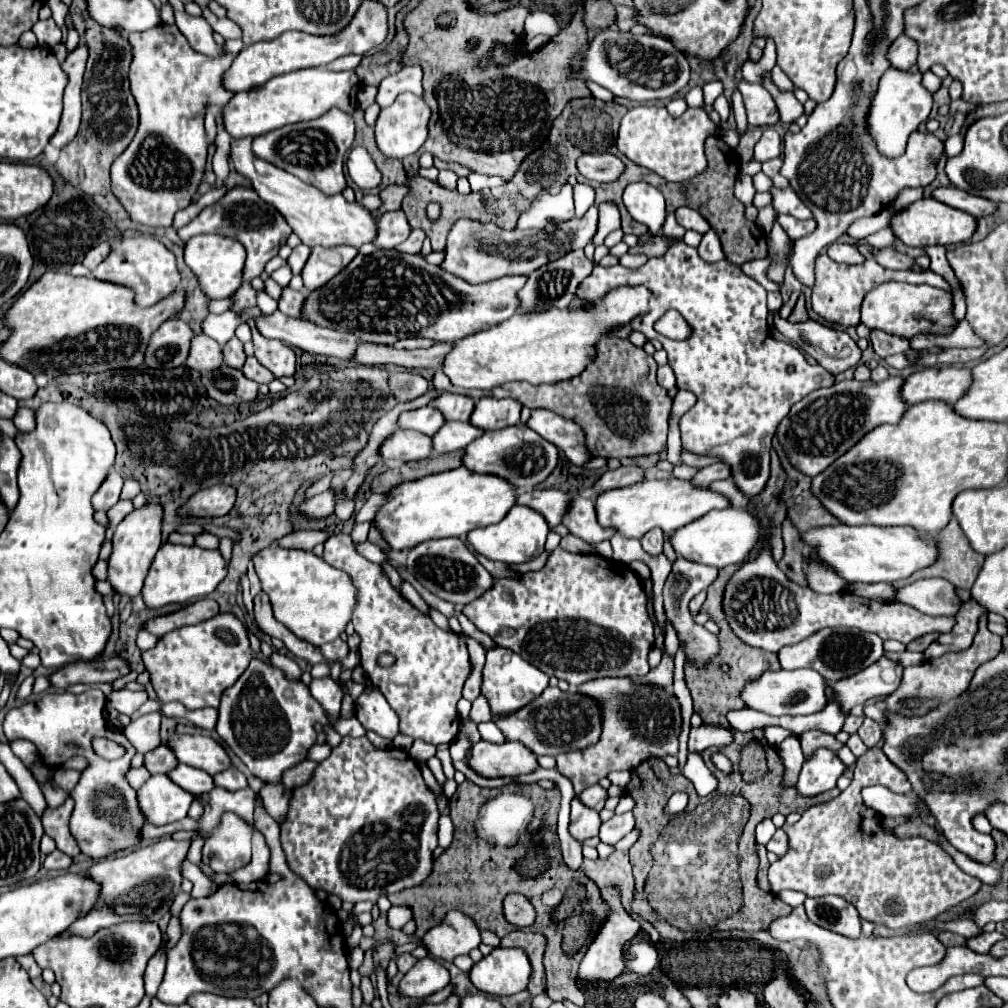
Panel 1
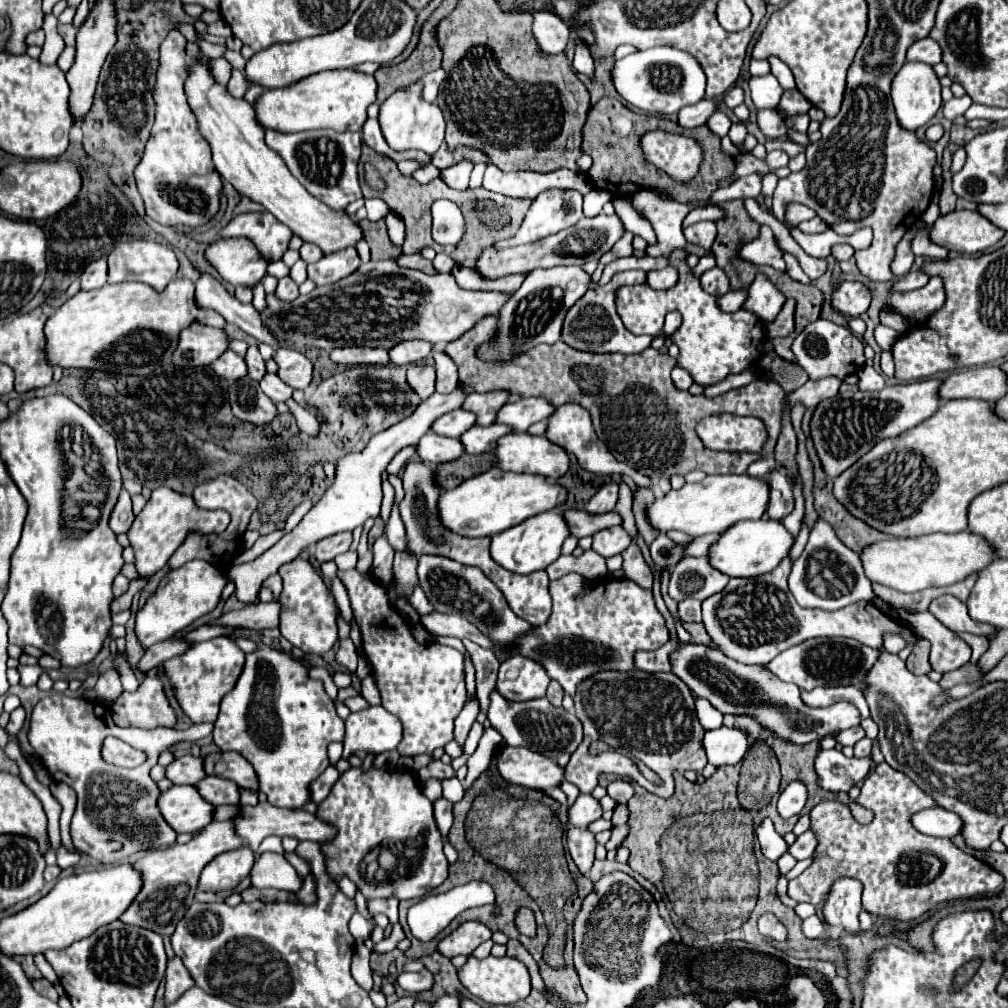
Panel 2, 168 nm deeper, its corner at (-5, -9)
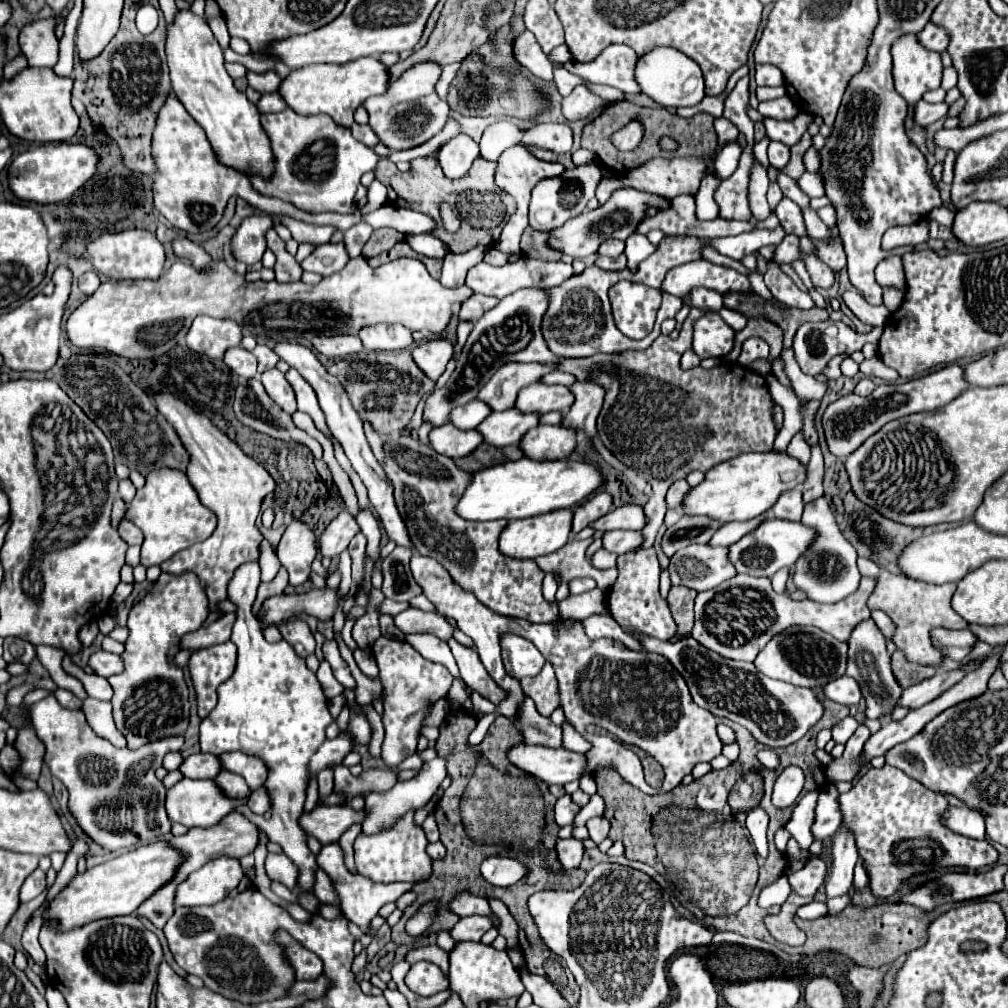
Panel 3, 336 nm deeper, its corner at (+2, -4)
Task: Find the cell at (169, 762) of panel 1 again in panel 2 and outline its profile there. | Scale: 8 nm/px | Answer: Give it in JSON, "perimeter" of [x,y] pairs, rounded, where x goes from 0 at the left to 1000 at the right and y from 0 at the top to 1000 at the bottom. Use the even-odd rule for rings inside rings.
{"perimeter":[[[191,749],[176,751],[170,759],[166,759],[164,771],[166,771],[170,777],[174,777],[174,779],[178,779],[178,777],[193,779],[197,773],[203,771],[201,753],[199,753],[199,751],[191,751]]]}

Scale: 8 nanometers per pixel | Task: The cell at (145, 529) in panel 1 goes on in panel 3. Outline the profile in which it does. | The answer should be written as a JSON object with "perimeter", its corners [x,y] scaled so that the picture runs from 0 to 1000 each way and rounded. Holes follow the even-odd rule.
{"perimeter":[[[155,464],[145,472],[143,484],[139,484],[127,502],[125,514],[143,528],[141,560],[153,562],[171,554],[175,548],[204,536],[212,524],[212,508],[200,502],[194,486],[188,482],[185,468],[173,464]]]}

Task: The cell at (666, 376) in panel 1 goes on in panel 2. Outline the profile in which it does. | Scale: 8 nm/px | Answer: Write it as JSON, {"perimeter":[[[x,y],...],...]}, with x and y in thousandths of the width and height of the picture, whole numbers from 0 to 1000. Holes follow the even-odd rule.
{"perimeter":[[[670,364],[670,366],[666,368],[666,376],[668,376],[670,384],[676,386],[676,388],[682,388],[682,386],[688,382],[686,372],[684,372],[680,366],[676,366],[676,364]]]}

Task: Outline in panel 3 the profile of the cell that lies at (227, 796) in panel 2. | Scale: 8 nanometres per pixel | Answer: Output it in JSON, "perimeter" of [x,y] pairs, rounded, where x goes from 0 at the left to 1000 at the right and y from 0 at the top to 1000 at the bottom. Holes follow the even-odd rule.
{"perimeter":[[[220,764],[214,772],[214,778],[228,790],[228,792],[242,792],[244,788],[248,788],[248,782],[244,778],[244,774],[232,766]]]}

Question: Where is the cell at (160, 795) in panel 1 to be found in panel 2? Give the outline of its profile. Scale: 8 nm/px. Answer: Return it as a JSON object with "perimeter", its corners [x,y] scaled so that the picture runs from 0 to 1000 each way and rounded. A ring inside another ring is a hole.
{"perimeter":[[[172,779],[166,785],[160,787],[160,793],[156,795],[156,801],[162,809],[162,813],[172,820],[174,826],[191,826],[195,822],[201,822],[209,816],[209,807],[211,799],[207,799],[191,779]]]}

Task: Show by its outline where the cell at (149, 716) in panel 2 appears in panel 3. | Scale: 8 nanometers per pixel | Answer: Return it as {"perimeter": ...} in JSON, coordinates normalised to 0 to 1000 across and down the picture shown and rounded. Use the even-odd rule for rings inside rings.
{"perimeter":[[[192,569],[169,571],[159,585],[155,577],[149,591],[143,591],[131,601],[127,611],[129,631],[119,651],[123,657],[123,667],[107,673],[113,685],[113,716],[115,722],[125,730],[127,742],[135,744],[145,736],[155,736],[185,726],[188,714],[188,688],[183,675],[183,665],[177,663],[171,653],[179,647],[177,639],[181,631],[194,627],[206,613],[206,607],[206,593],[200,589]]]}

